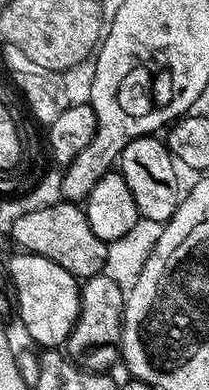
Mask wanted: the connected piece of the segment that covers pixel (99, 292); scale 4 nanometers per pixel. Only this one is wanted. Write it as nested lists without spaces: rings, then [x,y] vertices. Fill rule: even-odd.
[[[106,273],[94,275],[86,280],[80,288],[79,315],[75,327],[65,344],[69,358],[82,370],[103,373],[121,355],[120,343],[123,335],[123,309],[126,294]]]

